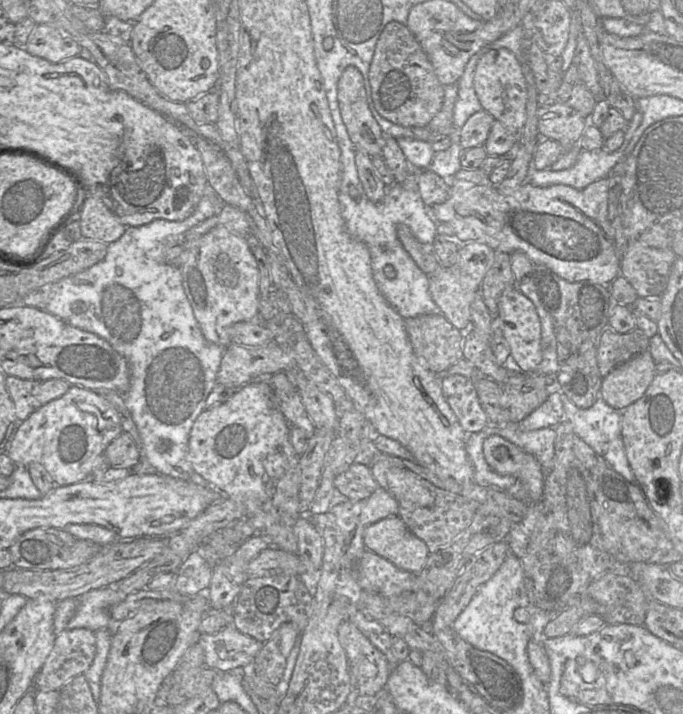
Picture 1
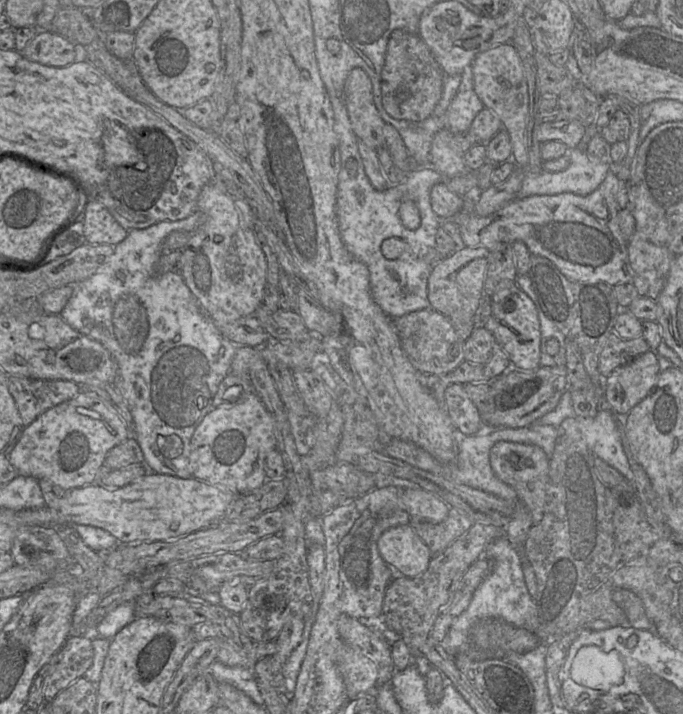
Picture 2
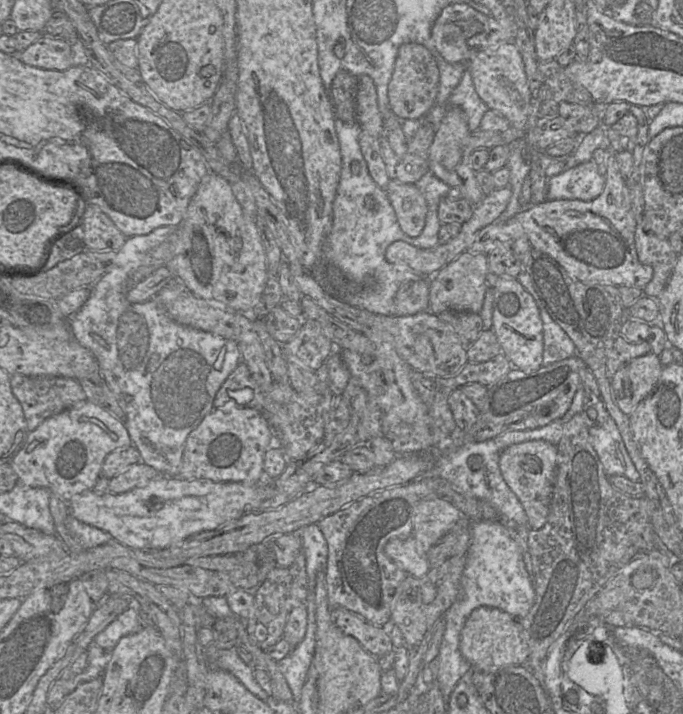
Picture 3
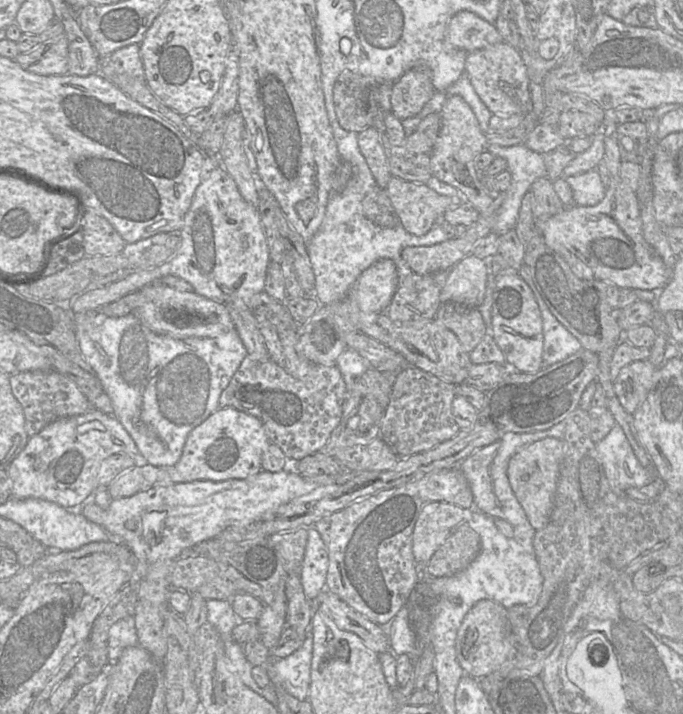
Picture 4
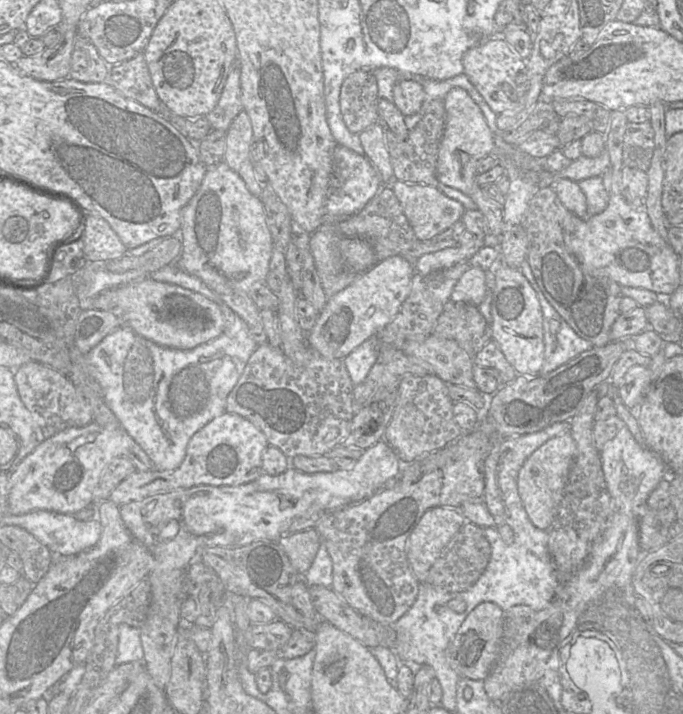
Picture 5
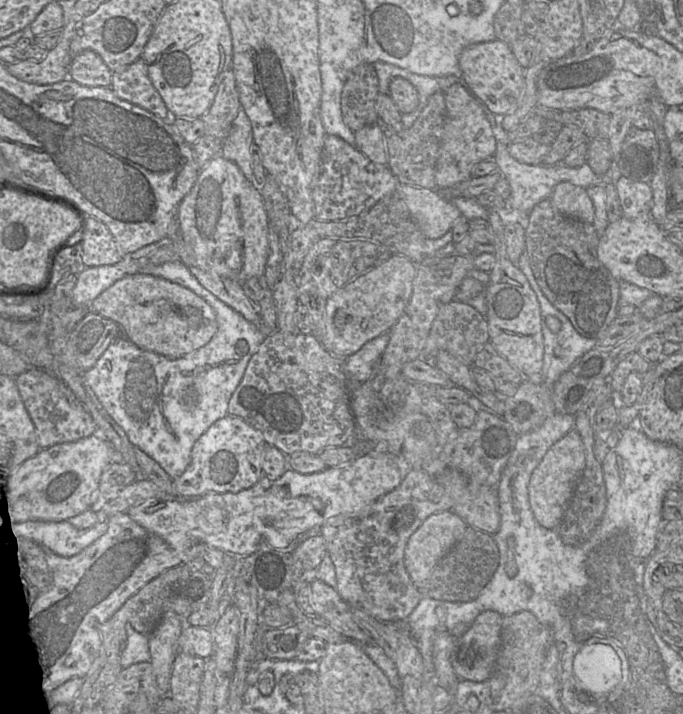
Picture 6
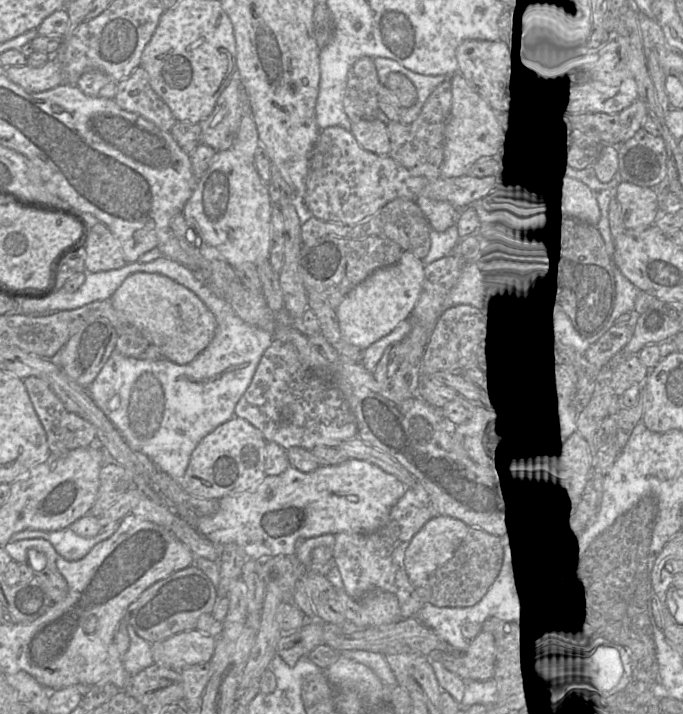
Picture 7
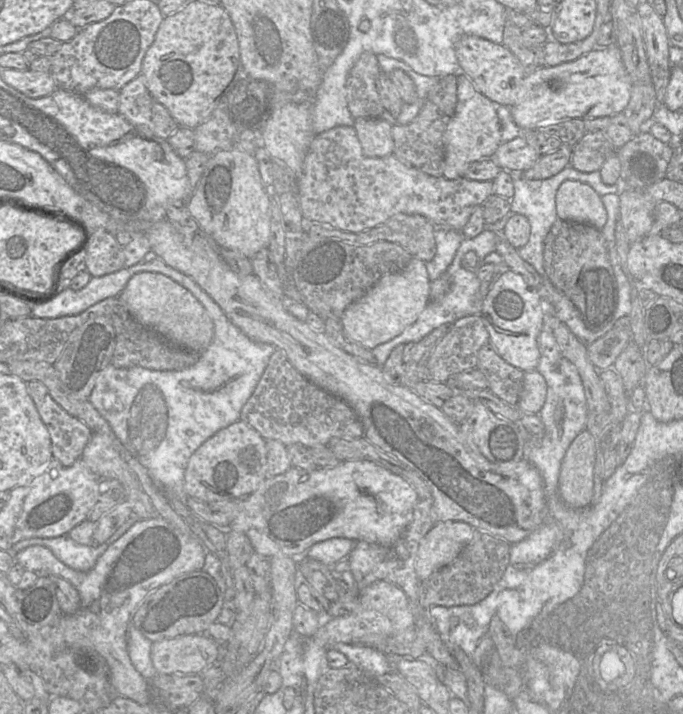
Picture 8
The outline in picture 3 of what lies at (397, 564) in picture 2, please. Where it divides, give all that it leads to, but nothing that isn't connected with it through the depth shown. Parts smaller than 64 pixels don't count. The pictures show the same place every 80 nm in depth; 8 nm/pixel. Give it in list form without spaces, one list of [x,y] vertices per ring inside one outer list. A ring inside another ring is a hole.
[[[413,535],[406,539],[389,540],[384,547],[384,552],[407,575],[422,577],[430,569],[427,556],[418,553]]]

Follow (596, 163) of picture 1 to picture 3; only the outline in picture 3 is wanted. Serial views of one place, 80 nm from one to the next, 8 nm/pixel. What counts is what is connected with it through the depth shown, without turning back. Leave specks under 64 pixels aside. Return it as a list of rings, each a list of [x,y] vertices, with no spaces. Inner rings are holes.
[[[590,160],[550,177],[547,199],[591,201],[603,192],[605,182],[595,161]]]

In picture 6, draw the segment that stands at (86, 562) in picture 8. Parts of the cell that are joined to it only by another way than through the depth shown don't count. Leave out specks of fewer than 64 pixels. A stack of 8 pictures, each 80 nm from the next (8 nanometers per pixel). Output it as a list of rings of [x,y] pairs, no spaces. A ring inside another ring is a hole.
[[[69,520],[60,522],[24,522],[11,528],[13,536],[35,539],[62,557],[77,555],[107,532],[106,521],[88,529],[77,529]]]

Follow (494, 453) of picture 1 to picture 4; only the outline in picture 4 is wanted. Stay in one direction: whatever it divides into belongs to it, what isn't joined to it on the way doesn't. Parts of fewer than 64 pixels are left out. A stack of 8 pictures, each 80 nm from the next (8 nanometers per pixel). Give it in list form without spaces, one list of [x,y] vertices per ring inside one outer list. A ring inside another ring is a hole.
[[[548,437],[524,447],[509,461],[507,476],[510,486],[536,531],[543,529],[550,520],[563,454],[563,439]]]

